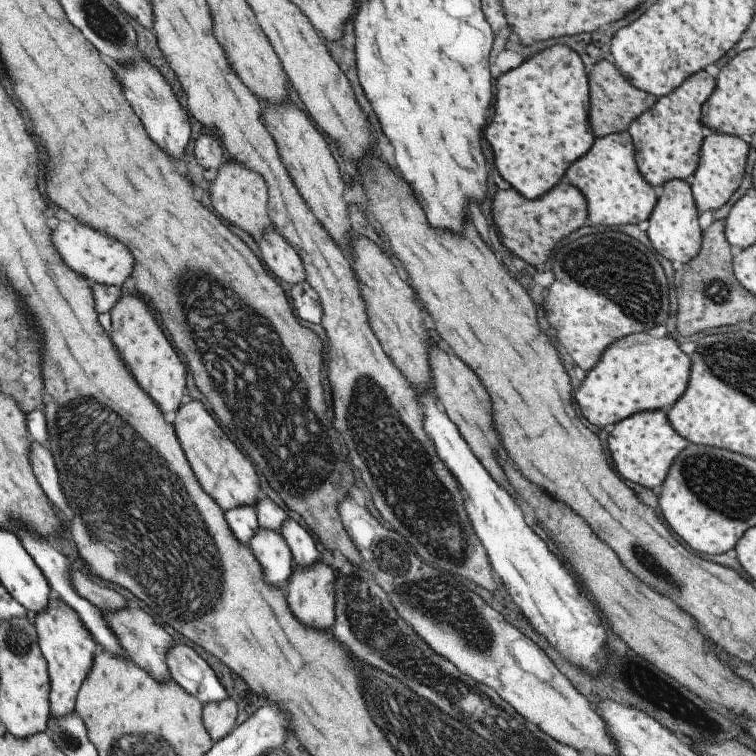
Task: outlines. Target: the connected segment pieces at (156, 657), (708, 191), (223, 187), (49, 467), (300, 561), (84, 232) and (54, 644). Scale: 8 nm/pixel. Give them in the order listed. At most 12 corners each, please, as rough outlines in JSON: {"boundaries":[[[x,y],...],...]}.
{"boundaries":[[[136,604],[102,611],[125,654],[158,682],[170,680],[172,636]],[[709,132],[692,176],[700,214],[742,184],[750,146]],[[225,161],[210,181],[216,212],[258,242],[268,227],[260,174]],[[32,444],[32,468],[44,494],[64,510],[53,454],[44,445]],[[286,518],[280,534],[295,566],[308,568],[321,559],[314,538]],[[62,220],[52,242],[76,274],[121,288],[134,258],[116,240]],[[53,594],[34,623],[50,678],[49,712],[75,712],[98,647]]]}

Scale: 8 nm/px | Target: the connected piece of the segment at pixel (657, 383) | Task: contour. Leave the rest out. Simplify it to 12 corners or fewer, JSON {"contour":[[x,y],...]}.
{"contour":[[646,332],[608,346],[574,392],[602,428],[684,395],[689,356]]}

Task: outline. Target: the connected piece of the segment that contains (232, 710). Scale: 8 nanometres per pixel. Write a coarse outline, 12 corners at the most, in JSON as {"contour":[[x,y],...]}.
{"contour":[[233,699],[203,705],[204,726],[214,742],[237,727]]}

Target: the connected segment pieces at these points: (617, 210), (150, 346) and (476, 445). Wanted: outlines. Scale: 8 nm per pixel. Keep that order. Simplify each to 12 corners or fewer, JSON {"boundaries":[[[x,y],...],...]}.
{"boundaries":[[[627,131],[596,137],[564,180],[598,226],[650,218],[658,190]],[[138,294],[110,312],[110,338],[166,419],[187,372]],[[429,346],[432,393],[498,484],[490,398],[460,358]]]}

